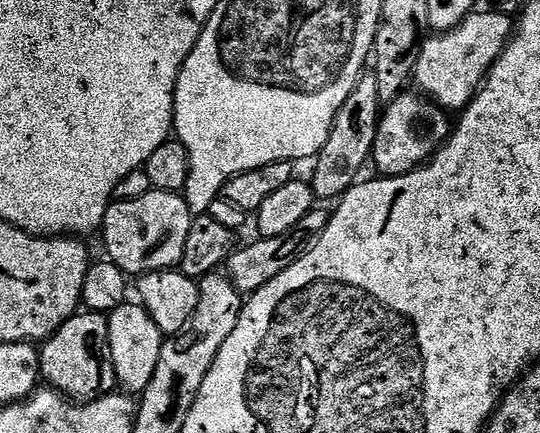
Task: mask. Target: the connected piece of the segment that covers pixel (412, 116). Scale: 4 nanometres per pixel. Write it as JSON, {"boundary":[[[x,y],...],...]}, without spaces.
{"boundary":[[[402,94],[383,109],[372,146],[371,163],[381,177],[401,176],[428,163],[450,135],[449,113],[423,95]]]}

